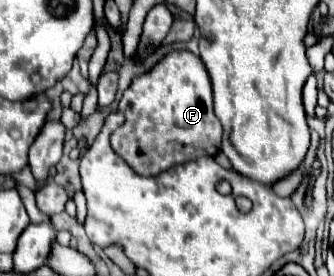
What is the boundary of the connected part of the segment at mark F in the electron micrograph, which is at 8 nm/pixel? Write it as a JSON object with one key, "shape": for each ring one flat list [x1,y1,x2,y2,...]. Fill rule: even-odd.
{"shape":[[188,49,166,53,150,71,134,77,118,107,126,121,110,141,140,175,158,175,166,167,220,151,222,125,212,105,212,81,202,59]]}

